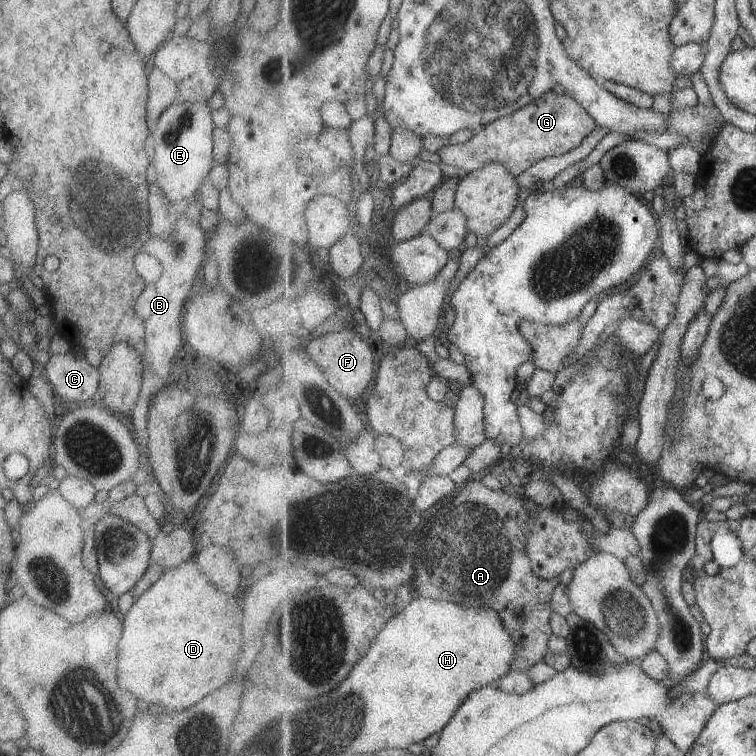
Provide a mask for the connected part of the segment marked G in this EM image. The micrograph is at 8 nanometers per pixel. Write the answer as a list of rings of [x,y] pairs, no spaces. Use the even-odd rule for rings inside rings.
[[[553,90],[541,98],[515,110],[511,115],[497,119],[481,128],[469,142],[448,145],[438,150],[440,160],[447,166],[456,166],[460,172],[470,172],[499,162],[515,176],[547,157],[559,156],[581,146],[583,140],[598,128],[595,118],[571,94],[562,95]]]

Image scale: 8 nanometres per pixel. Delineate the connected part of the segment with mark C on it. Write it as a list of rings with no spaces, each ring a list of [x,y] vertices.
[[[70,352],[50,355],[42,369],[58,401],[81,405],[92,400],[99,373],[84,356],[77,358]]]

